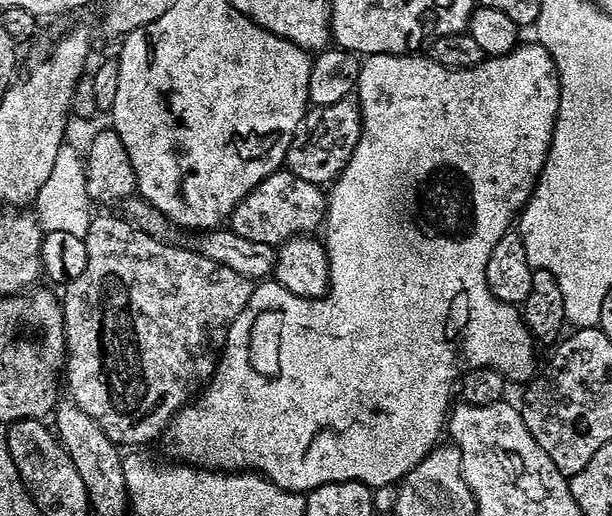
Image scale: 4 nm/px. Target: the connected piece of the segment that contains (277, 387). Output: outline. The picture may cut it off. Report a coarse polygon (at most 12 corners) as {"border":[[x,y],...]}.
{"border":[[541,44],[361,60],[329,290],[254,287],[169,421],[189,466],[396,485],[549,153]]}

